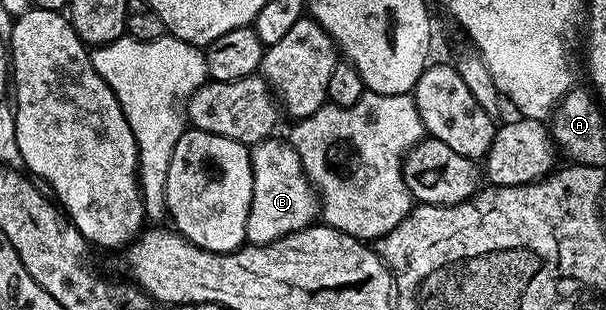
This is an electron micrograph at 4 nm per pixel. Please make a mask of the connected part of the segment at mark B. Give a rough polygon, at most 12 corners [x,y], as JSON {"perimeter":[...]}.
{"perimeter":[[291,142],[251,148],[246,240],[311,227],[318,192]]}

